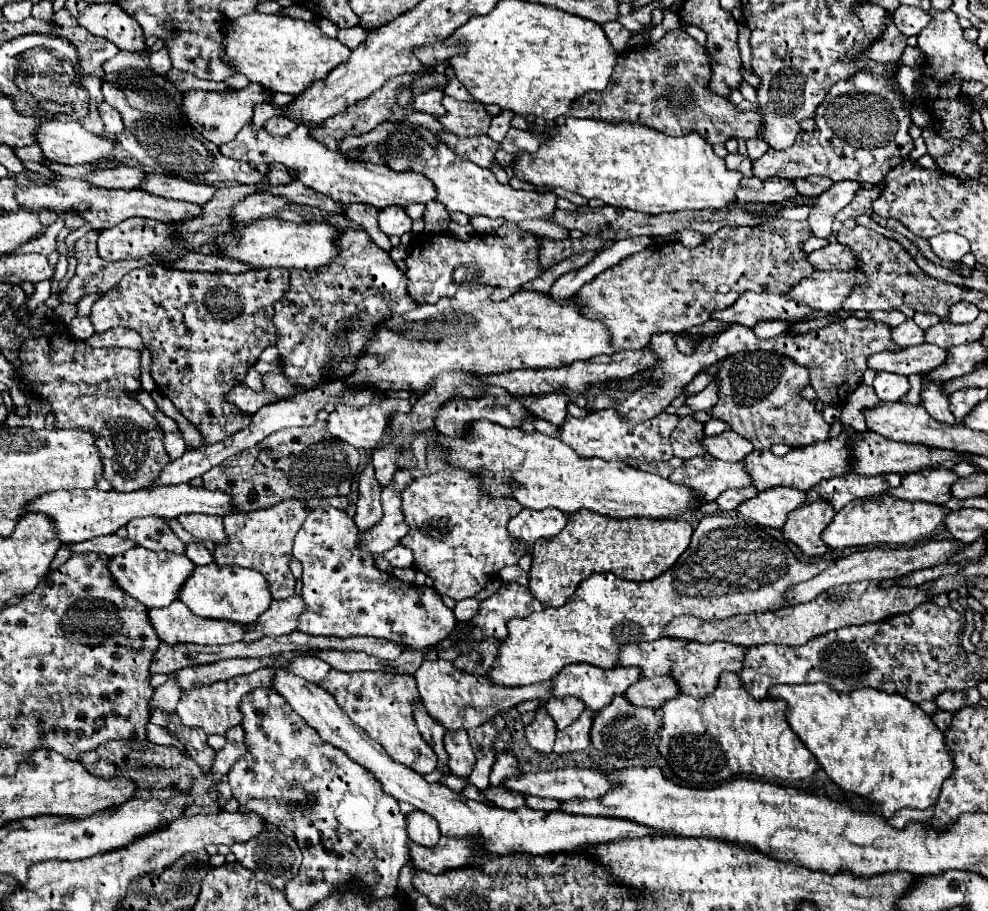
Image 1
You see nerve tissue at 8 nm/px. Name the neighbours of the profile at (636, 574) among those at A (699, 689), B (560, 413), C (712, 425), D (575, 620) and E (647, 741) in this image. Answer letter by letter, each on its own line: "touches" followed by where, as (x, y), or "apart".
A: apart
B: apart
C: apart
D: touches (623, 578)
E: apart

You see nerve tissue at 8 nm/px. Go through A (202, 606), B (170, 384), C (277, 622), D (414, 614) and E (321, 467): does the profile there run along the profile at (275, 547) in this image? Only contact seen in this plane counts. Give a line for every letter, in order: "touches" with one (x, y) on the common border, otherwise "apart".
A: touches (254, 570)
B: apart
C: touches (284, 598)
D: touches (307, 516)
E: touches (292, 498)

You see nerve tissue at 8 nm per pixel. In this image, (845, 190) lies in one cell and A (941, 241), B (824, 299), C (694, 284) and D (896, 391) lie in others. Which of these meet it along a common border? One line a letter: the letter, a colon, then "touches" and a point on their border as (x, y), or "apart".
A: apart
B: apart
C: touches (809, 228)
D: apart

